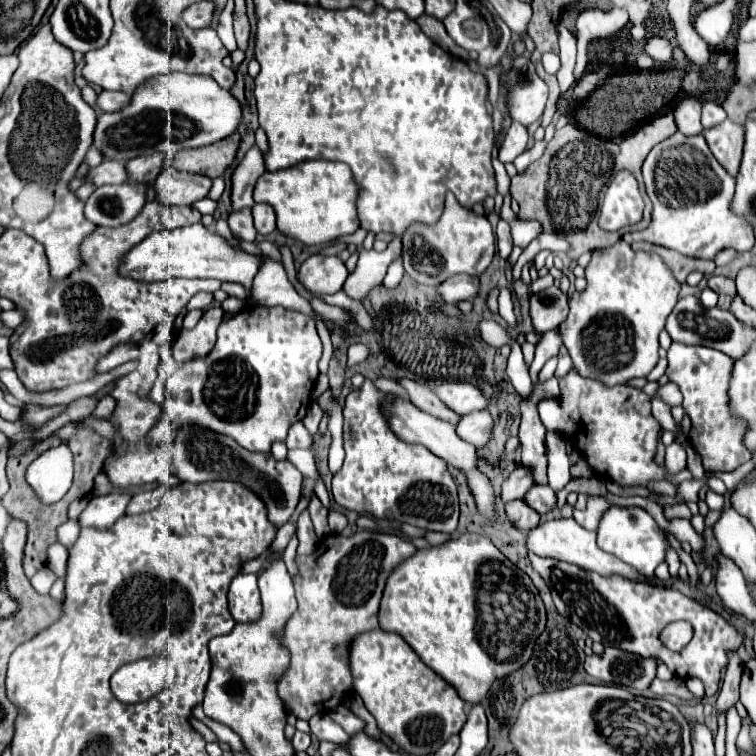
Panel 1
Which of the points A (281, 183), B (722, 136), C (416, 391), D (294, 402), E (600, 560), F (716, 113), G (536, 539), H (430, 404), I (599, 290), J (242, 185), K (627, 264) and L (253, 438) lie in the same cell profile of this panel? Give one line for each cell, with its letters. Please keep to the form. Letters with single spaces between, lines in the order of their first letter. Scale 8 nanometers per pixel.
A
B
C H
D L
E G
F
I K
J

